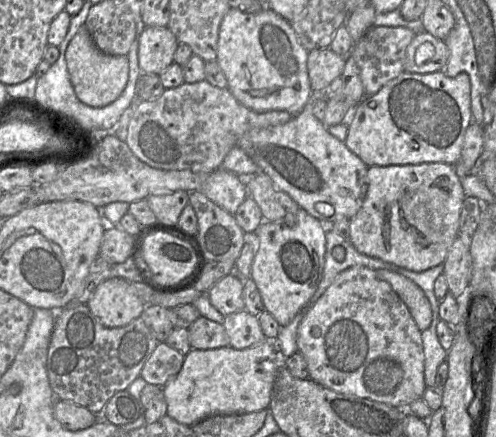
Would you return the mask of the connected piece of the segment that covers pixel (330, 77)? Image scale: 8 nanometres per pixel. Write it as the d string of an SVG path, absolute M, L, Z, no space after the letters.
M329 47L309 51L307 70L312 91L327 91L333 80L340 77L345 61L345 57L337 55Z

